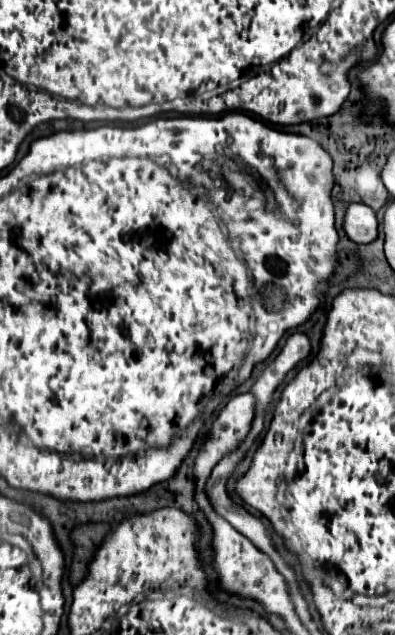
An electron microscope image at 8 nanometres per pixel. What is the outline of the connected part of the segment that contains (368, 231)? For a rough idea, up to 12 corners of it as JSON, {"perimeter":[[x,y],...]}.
{"perimeter":[[350,203],[342,229],[354,243],[370,243],[378,235],[376,213]]}

